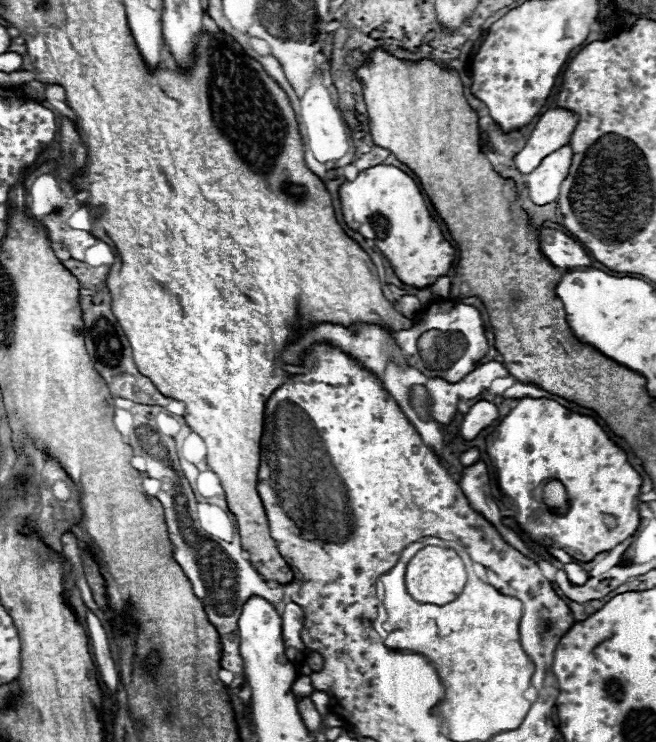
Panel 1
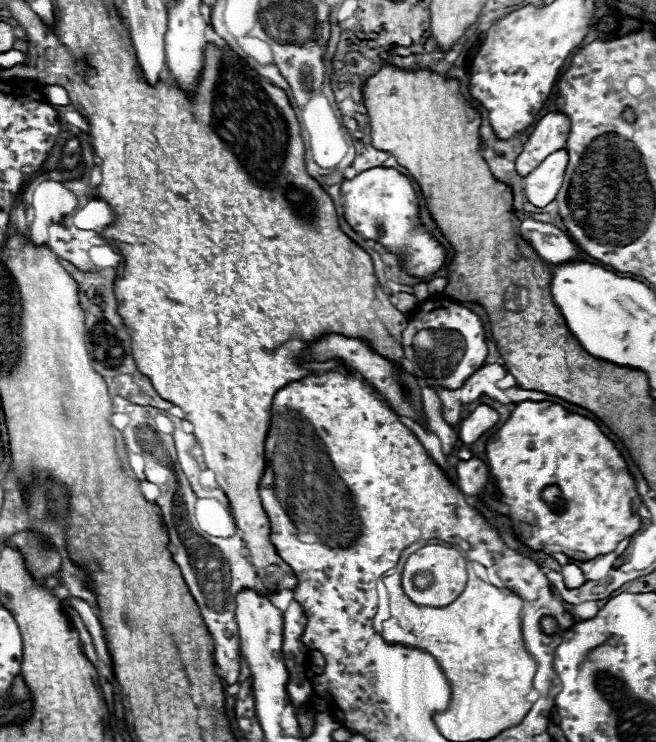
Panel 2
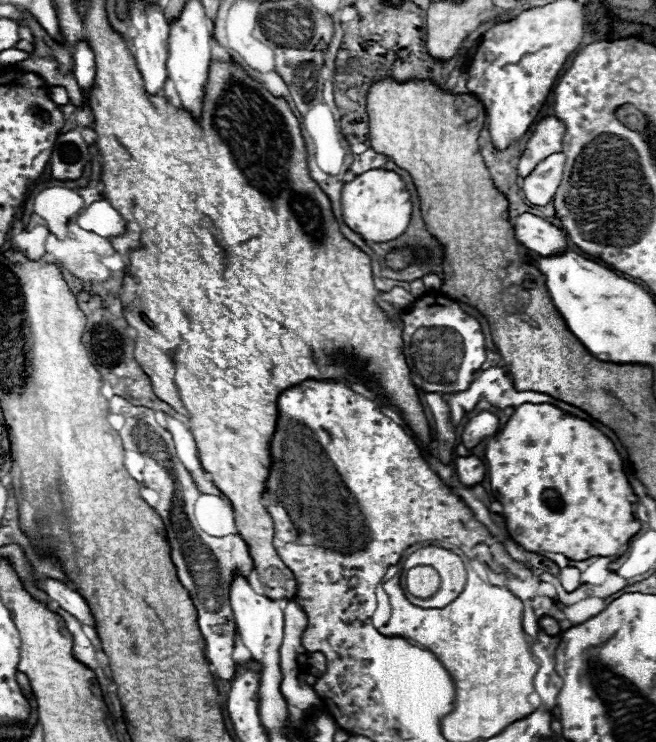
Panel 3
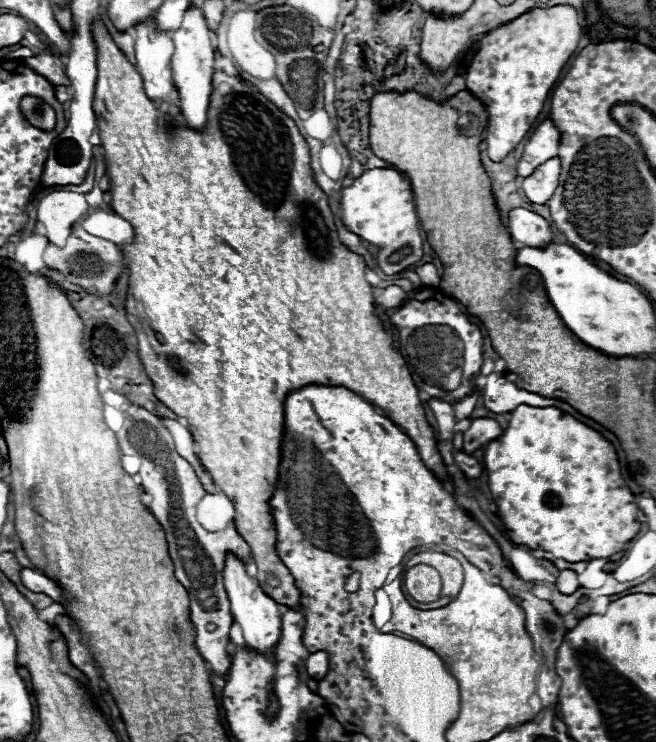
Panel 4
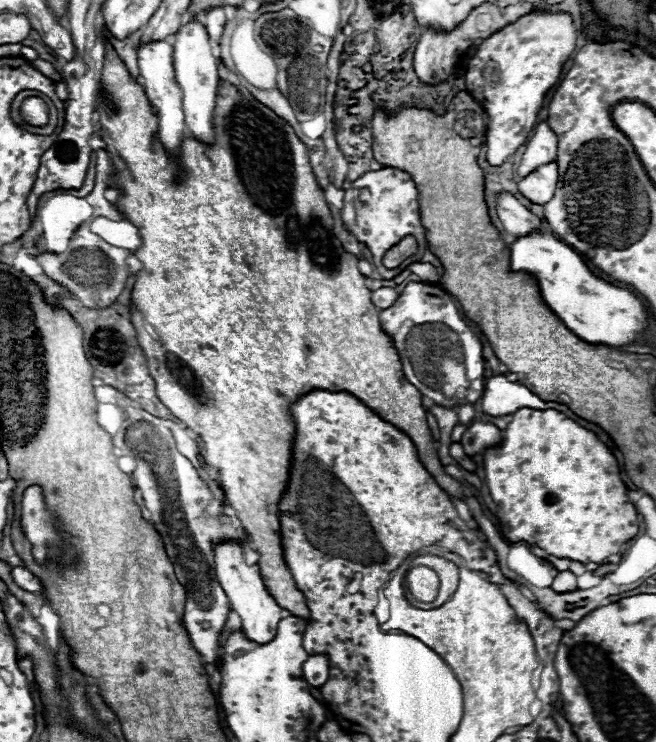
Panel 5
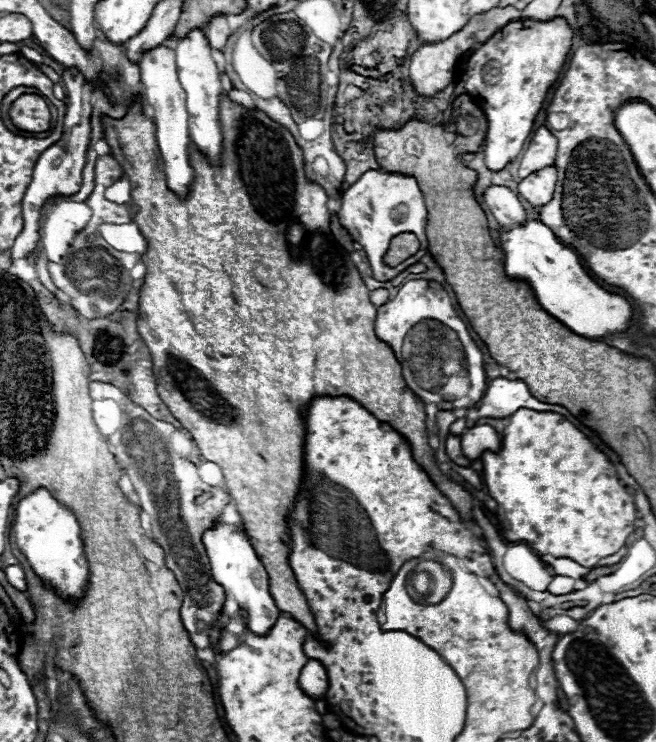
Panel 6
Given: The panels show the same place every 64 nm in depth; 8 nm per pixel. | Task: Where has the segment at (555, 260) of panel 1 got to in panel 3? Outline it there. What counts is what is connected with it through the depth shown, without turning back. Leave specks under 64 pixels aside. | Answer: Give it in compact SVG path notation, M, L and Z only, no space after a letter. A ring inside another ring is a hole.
M524 212L512 220L512 226L516 240L540 256L550 256L566 248L566 236L562 230L540 216Z

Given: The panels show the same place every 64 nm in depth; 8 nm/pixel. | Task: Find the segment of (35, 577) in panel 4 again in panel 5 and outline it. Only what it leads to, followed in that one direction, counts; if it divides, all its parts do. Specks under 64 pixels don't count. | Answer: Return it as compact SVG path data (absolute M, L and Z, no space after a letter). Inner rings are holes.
M14 566L12 568L12 580L22 590L26 590L26 592L38 592L38 590L42 590L42 584L26 568L22 568L22 566Z

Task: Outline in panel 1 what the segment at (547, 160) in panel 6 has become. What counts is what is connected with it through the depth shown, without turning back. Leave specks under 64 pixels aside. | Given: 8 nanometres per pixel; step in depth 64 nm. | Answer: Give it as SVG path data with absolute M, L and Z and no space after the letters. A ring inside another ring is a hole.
M552 108L540 116L522 152L516 154L514 162L522 174L532 172L540 166L544 156L552 154L556 148L568 144L576 126L576 116L564 108Z

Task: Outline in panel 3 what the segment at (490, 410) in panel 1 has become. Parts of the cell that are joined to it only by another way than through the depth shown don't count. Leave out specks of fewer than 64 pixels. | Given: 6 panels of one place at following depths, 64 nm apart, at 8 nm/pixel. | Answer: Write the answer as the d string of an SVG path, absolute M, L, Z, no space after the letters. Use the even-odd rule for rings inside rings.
M522 404L514 408L514 414L506 426L500 432L498 430L498 418L490 412L480 412L464 426L460 438L462 444L470 450L484 438L492 436L486 442L488 478L492 490L498 494L498 502L504 506L502 516L506 520L508 534L516 544L522 544L522 548L532 552L544 550L564 554L570 560L586 560L592 556L616 556L620 546L640 530L640 520L634 516L638 498L622 470L622 458L616 452L612 440L608 440L590 422L570 416L552 404ZM548 488L558 492L564 504L560 510L550 510L544 502L542 494Z

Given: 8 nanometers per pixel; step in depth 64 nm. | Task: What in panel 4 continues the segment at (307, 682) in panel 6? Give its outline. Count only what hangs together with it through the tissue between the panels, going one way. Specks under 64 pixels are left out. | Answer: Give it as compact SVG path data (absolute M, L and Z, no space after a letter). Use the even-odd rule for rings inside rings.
M326 652L310 654L306 660L306 672L310 674L312 680L320 682L328 674L328 654Z

